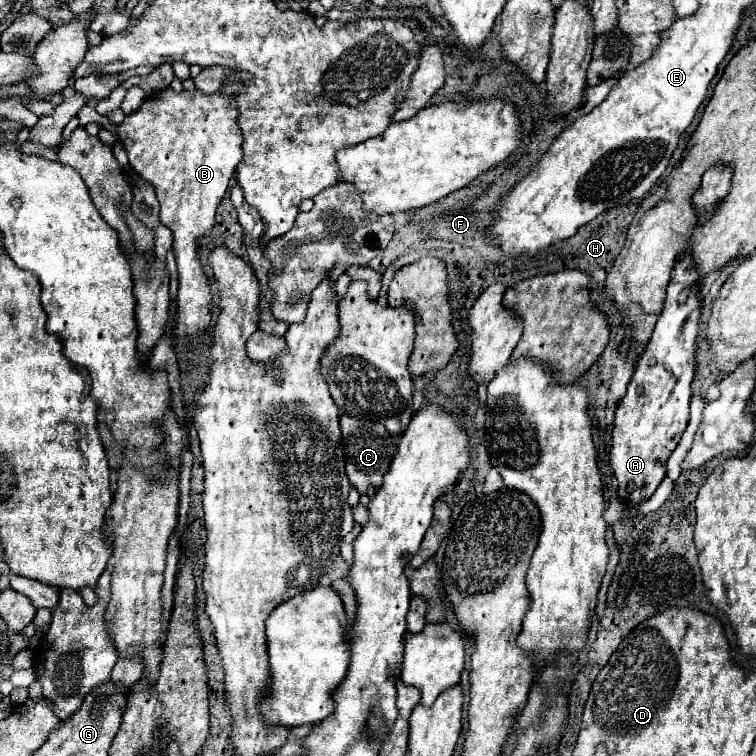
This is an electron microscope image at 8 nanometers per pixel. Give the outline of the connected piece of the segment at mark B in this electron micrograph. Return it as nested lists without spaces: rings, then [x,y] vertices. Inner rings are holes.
[[[171,87],[149,95],[143,105],[125,117],[125,121],[119,125],[117,135],[125,145],[125,151],[129,153],[129,165],[153,185],[159,201],[159,219],[161,223],[171,229],[173,233],[173,253],[175,263],[179,271],[179,287],[177,287],[177,313],[173,319],[173,339],[197,339],[203,335],[211,323],[211,285],[203,271],[203,265],[199,261],[199,239],[213,227],[215,223],[215,211],[229,189],[229,181],[235,175],[235,169],[239,161],[243,159],[241,153],[241,129],[237,125],[237,105],[235,99],[223,93],[205,95],[201,91],[181,91],[175,93]]]

